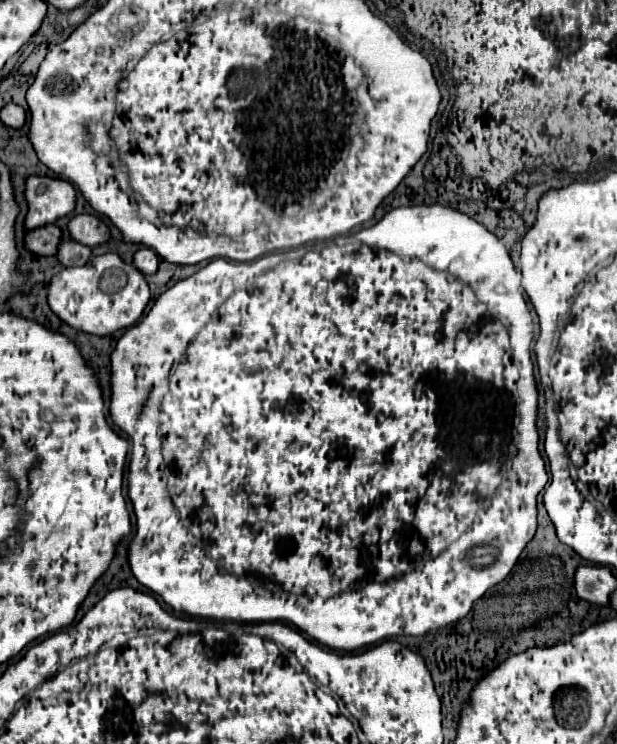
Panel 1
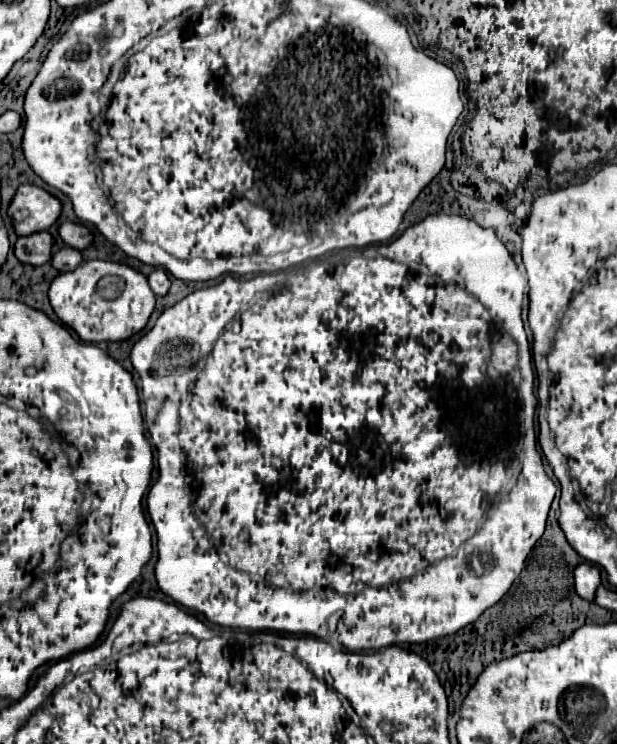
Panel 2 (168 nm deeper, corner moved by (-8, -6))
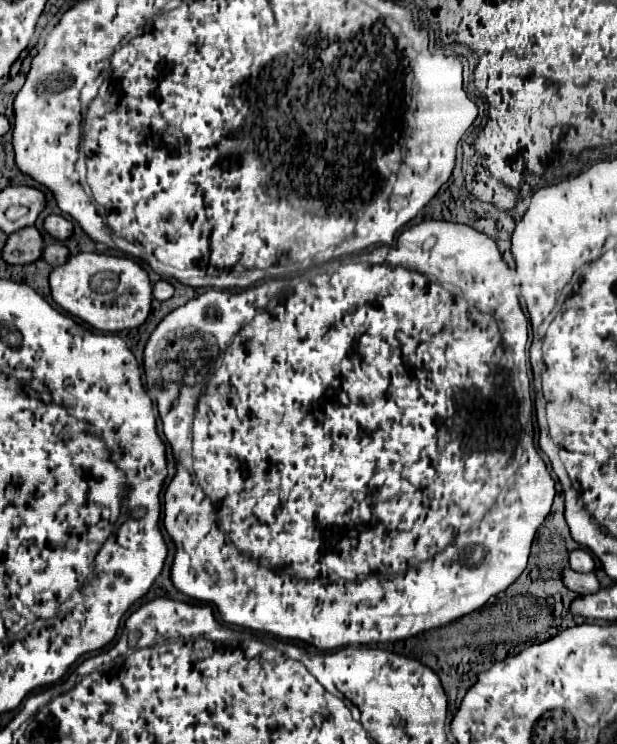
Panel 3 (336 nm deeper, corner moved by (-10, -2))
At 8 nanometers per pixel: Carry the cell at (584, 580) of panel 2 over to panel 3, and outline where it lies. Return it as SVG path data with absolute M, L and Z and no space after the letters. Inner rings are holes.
M574 550L570 554L570 568L574 572L588 574L588 572L594 572L594 560L592 560L592 556L586 550Z

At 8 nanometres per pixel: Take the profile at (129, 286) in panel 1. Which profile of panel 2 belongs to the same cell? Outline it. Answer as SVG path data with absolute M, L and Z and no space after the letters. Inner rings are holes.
M88 260L76 270L58 274L48 290L50 304L56 316L70 326L84 342L120 342L140 332L154 310L156 296L148 286L144 274L134 268L108 262L108 260Z

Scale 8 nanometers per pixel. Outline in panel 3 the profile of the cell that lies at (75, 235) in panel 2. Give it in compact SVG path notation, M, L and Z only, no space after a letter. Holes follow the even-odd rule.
M50 214L44 222L44 228L50 236L54 236L56 240L68 240L72 236L72 222L66 220L64 216L54 216Z

